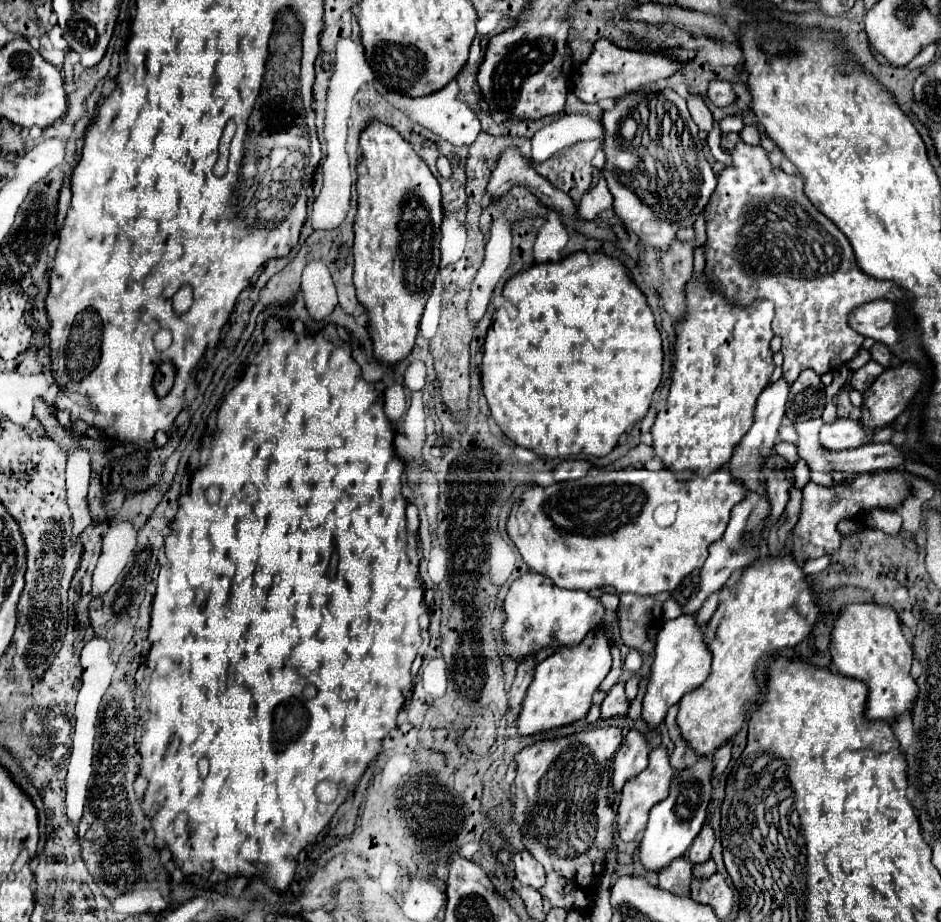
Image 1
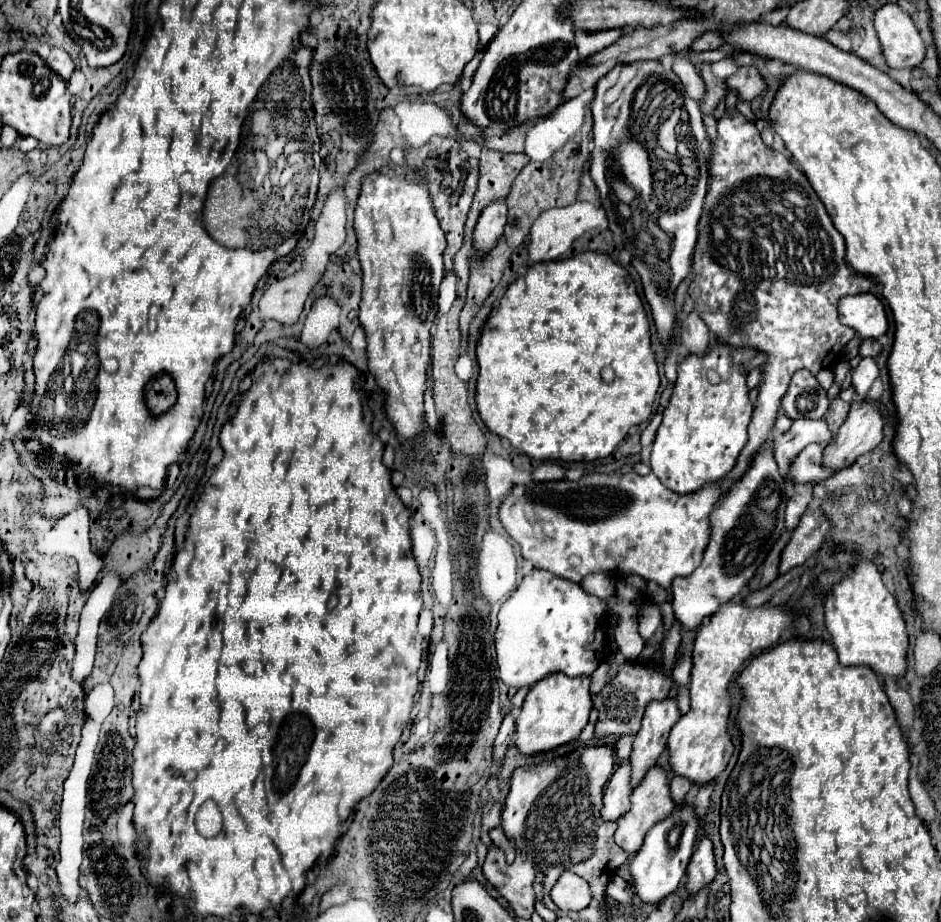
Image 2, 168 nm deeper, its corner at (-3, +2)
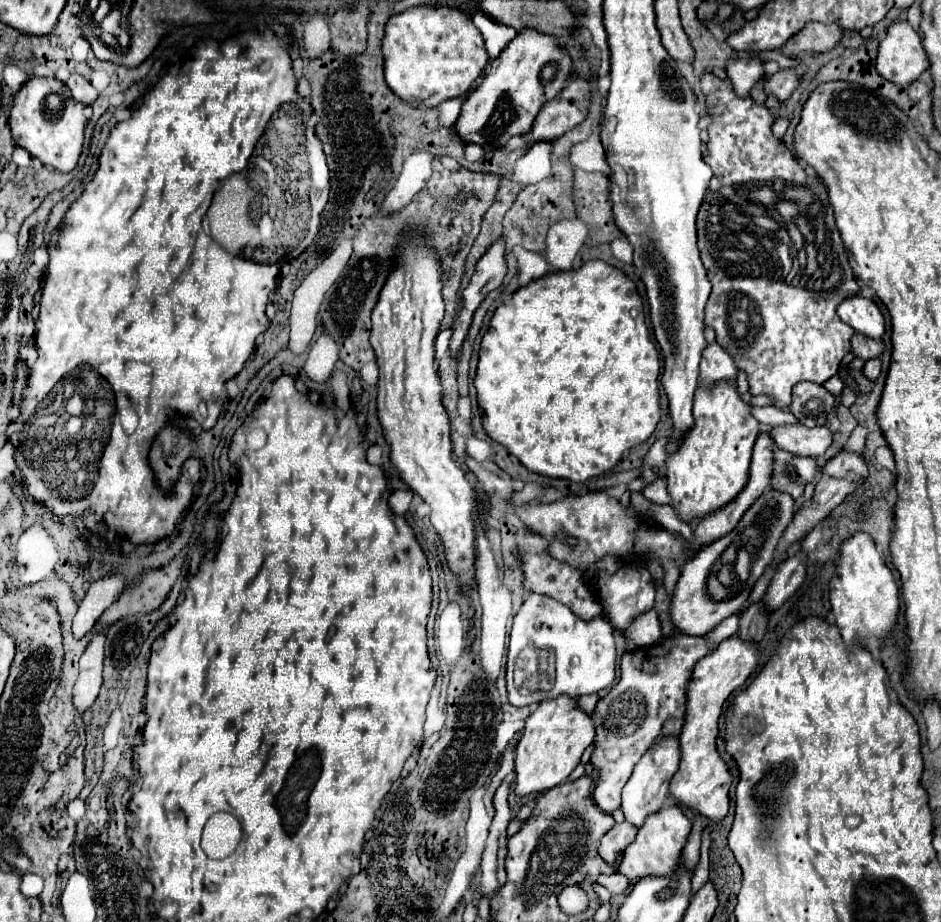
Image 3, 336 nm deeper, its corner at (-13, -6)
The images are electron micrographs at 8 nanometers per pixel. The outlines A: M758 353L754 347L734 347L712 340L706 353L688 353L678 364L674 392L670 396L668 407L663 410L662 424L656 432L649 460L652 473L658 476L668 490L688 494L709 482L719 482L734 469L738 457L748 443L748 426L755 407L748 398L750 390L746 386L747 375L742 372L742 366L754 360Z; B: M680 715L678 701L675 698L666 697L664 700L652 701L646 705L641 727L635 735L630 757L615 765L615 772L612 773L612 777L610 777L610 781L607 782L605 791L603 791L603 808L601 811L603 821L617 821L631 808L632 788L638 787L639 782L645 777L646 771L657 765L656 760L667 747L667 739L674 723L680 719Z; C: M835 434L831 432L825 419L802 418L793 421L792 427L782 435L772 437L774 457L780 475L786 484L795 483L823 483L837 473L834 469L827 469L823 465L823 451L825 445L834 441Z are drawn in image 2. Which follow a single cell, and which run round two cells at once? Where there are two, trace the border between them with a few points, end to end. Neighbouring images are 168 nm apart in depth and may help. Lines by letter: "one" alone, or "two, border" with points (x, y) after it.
A: one
B: two, border (630, 757), (630, 785), (632, 787)
C: two, border (824, 445), (811, 442), (794, 459), (788, 469), (788, 476), (795, 482)

